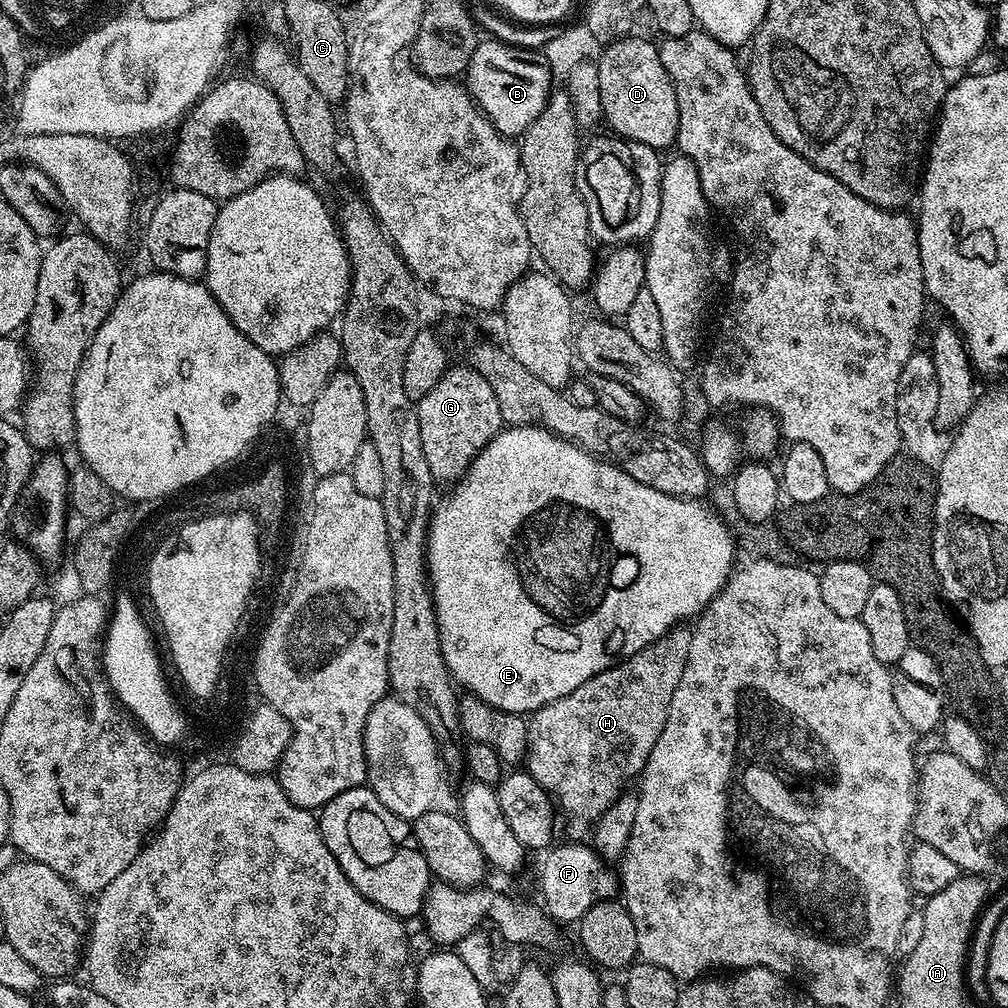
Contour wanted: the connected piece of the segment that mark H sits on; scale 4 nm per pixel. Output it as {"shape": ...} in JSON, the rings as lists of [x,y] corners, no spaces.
{"shape":[[[687,627],[671,628],[665,636],[638,650],[638,654],[602,670],[602,674],[594,674],[594,678],[582,682],[578,690],[570,690],[570,694],[542,706],[527,717],[526,771],[552,798],[559,815],[568,819],[570,831],[587,833],[597,818],[625,791],[627,784],[624,783],[635,781],[644,771],[650,750],[654,750],[654,742],[658,742],[658,734],[662,734],[666,726],[670,698],[674,698],[674,690],[678,690],[678,678],[682,678],[686,666],[691,637]]]}

